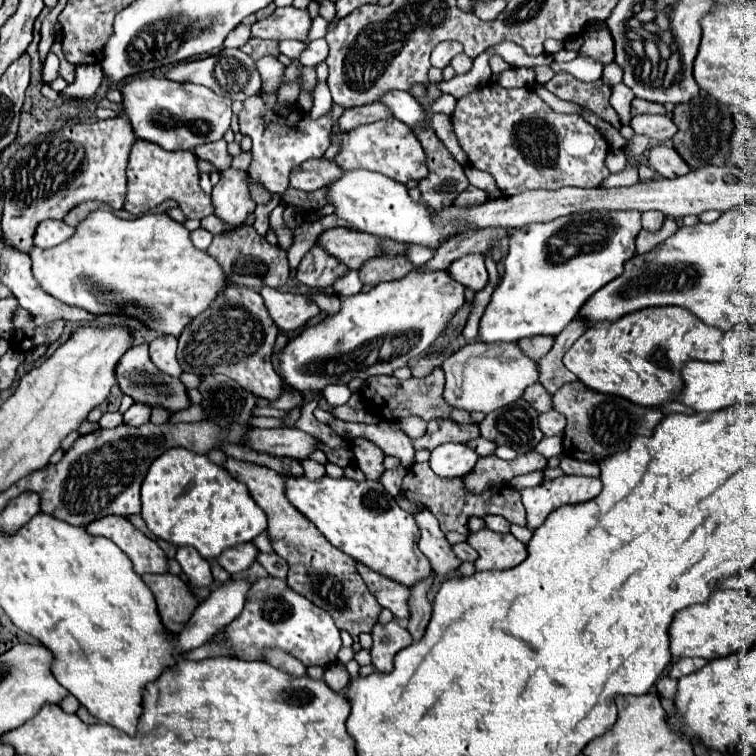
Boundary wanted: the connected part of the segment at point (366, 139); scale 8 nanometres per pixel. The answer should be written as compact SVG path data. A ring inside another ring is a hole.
M396 118L390 120L380 120L374 124L364 124L360 128L356 128L354 132L344 132L338 136L332 136L332 142L340 142L342 150L336 156L336 164L344 170L372 170L372 172L380 172L384 176L390 176L396 182L410 182L410 180L422 180L426 178L426 154L420 146L420 142L416 140L414 132L410 130L410 126L402 124Z

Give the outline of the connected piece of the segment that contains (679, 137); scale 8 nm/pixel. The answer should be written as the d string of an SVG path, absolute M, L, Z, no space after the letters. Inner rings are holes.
M698 96L686 104L678 104L674 108L672 120L678 126L678 132L672 138L674 150L684 158L690 168L702 168L708 164L722 166L726 162L730 132L734 132L734 116L726 104L720 104L710 96Z

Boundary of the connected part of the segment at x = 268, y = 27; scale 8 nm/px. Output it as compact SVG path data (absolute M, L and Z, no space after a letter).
M286 6L286 8L276 8L270 18L254 22L252 34L256 38L276 40L276 42L286 40L286 38L306 42L310 24L312 24L312 18L310 18L308 10L298 10L294 6Z

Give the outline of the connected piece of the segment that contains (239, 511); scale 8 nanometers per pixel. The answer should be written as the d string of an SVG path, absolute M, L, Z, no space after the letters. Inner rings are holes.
M180 446L162 452L148 468L142 482L142 518L146 520L150 532L154 532L158 538L176 546L194 546L210 562L226 548L252 542L268 526L266 514L254 504L254 500L250 500L248 488L242 482L234 480L226 468L214 464L206 456Z

